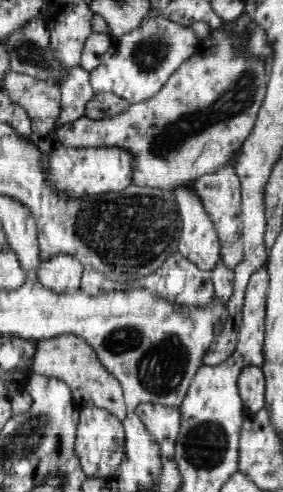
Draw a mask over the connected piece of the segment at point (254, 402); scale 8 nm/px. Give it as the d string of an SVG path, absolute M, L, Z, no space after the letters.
M244 368L237 378L240 402L252 412L265 408L265 375L263 368Z

